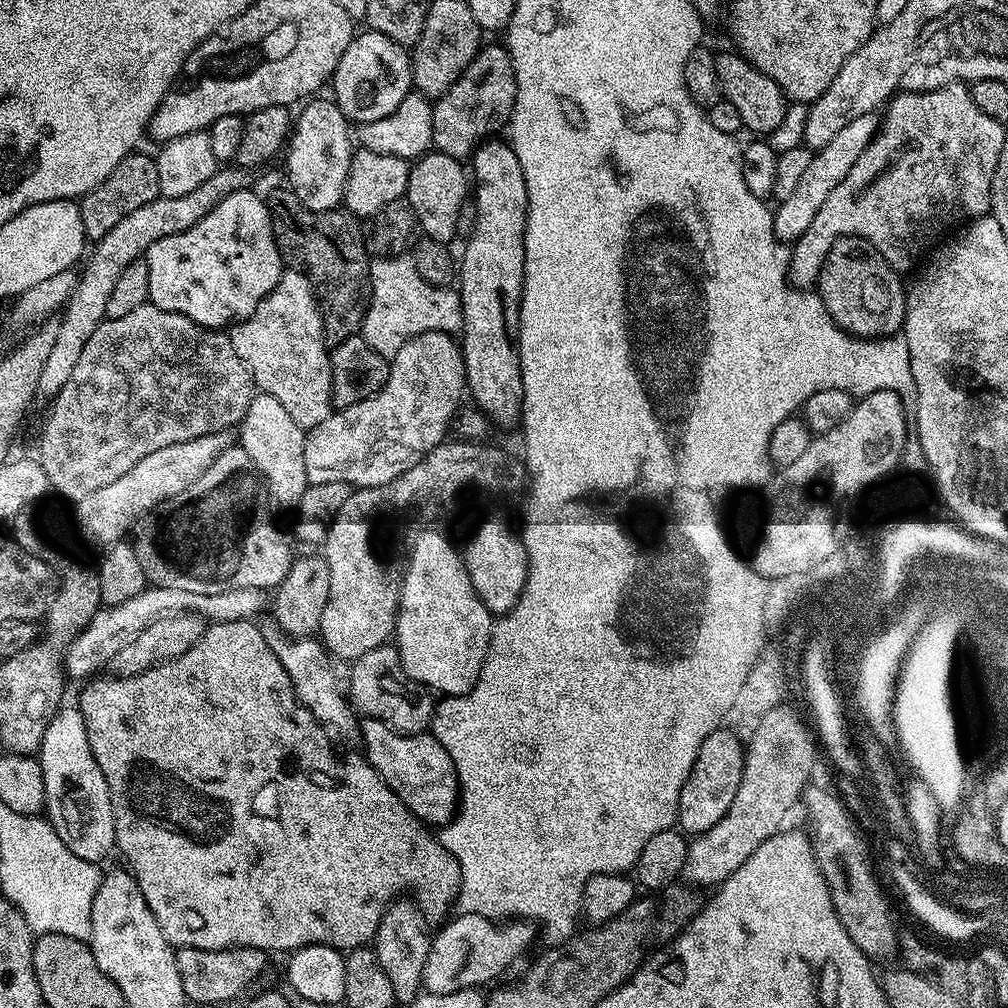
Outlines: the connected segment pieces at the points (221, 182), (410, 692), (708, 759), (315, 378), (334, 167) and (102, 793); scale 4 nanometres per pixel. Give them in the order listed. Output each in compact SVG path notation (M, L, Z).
M220 166L213 176L198 190L192 190L190 194L184 194L182 198L166 198L161 196L154 202L146 202L146 206L138 206L134 214L126 214L110 234L106 234L101 240L95 241L96 248L83 261L84 269L80 268L76 289L70 294L67 304L63 305L62 315L59 317L58 339L54 342L54 351L46 361L46 367L42 370L42 382L38 382L38 393L41 397L54 398L60 393L60 388L66 386L66 378L74 371L74 365L86 342L90 342L90 334L98 330L98 326L106 318L106 305L110 303L110 293L114 291L114 285L130 262L141 259L147 253L158 238L166 238L170 234L182 234L182 230L190 230L194 222L206 218L222 198L226 198L231 192L243 192L249 187L253 173L247 168L239 166Z
M391 643L381 644L351 661L350 668L352 681L346 684L346 695L361 717L380 720L401 736L419 736L429 731L434 711L433 693L406 675L399 648Z
M724 726L717 728L714 734L710 734L710 738L702 742L698 758L694 758L694 766L682 786L676 819L679 831L685 834L699 834L717 825L722 814L730 810L734 794L738 794L738 782L742 782L744 777L746 748L742 740L726 729Z
M295 270L285 271L284 275L258 302L254 314L250 314L248 320L242 320L231 329L232 345L242 358L242 362L250 370L253 385L263 395L278 398L282 406L286 406L286 414L294 418L298 427L311 430L316 428L326 418L332 415L332 357L330 349L324 344L323 318L320 315L320 307L317 304L312 284L301 272Z
M312 98L303 105L304 108L299 113L298 111L294 116L294 123L286 145L286 157L288 156L288 181L286 181L287 187L292 190L293 194L297 196L298 202L302 202L302 206L306 206L310 210L315 212L330 212L339 209L344 202L344 191L346 190L346 178L350 174L350 162L352 161L352 153L354 151L354 132L350 127L350 121L348 117L342 114L342 110L336 105L335 99L327 98L328 100L316 100L320 98Z
M61 707L50 726L46 726L38 753L42 778L46 782L46 819L58 838L66 842L70 854L78 854L78 858L91 864L100 864L116 848L110 790L106 778L102 778L102 770L98 770L98 762L94 762L86 722L79 707L68 707Z

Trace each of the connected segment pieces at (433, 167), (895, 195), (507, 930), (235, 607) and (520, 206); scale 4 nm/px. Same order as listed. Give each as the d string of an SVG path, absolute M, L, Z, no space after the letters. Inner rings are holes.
M429 150L408 169L406 197L417 215L420 231L427 239L436 240L440 244L448 244L452 239L457 239L458 210L462 210L462 202L469 199L469 196L469 173L465 165L450 158L450 154Z
M960 82L929 92L901 91L893 96L883 109L875 139L854 162L845 180L830 192L805 233L791 245L789 281L801 290L811 289L817 283L830 248L843 236L868 240L883 254L891 268L904 274L920 255L923 257L933 247L932 239L940 235L943 237L943 232L951 224L960 226L977 216L989 215L992 211L994 170L998 170L998 158L1006 142L1004 131L1005 125L982 114L982 110L974 106L971 91ZM888 156L896 157L888 164Z
M478 914L453 915L437 932L440 933L431 937L422 985L423 991L434 994L450 994L463 988L485 986L498 979L504 967L514 963L531 946L532 939L538 936L531 923L497 923Z
M148 586L134 598L129 598L121 605L101 607L99 612L84 629L74 638L64 655L64 671L79 682L95 677L100 667L111 665L114 654L124 649L129 642L142 630L150 626L159 616L167 616L174 612L194 612L204 617L205 621L217 624L218 622L238 622L252 620L260 611L265 611L263 588L247 588L246 590L224 590L222 594L194 594L188 590L174 590L173 588L157 588Z
M500 138L485 140L470 157L478 222L474 222L474 230L466 238L464 261L461 259L458 264L458 291L464 308L462 351L467 391L476 399L475 407L493 425L512 428L520 424L524 401L518 325L524 285L528 191L518 154L514 154L511 143L503 144L496 139Z

